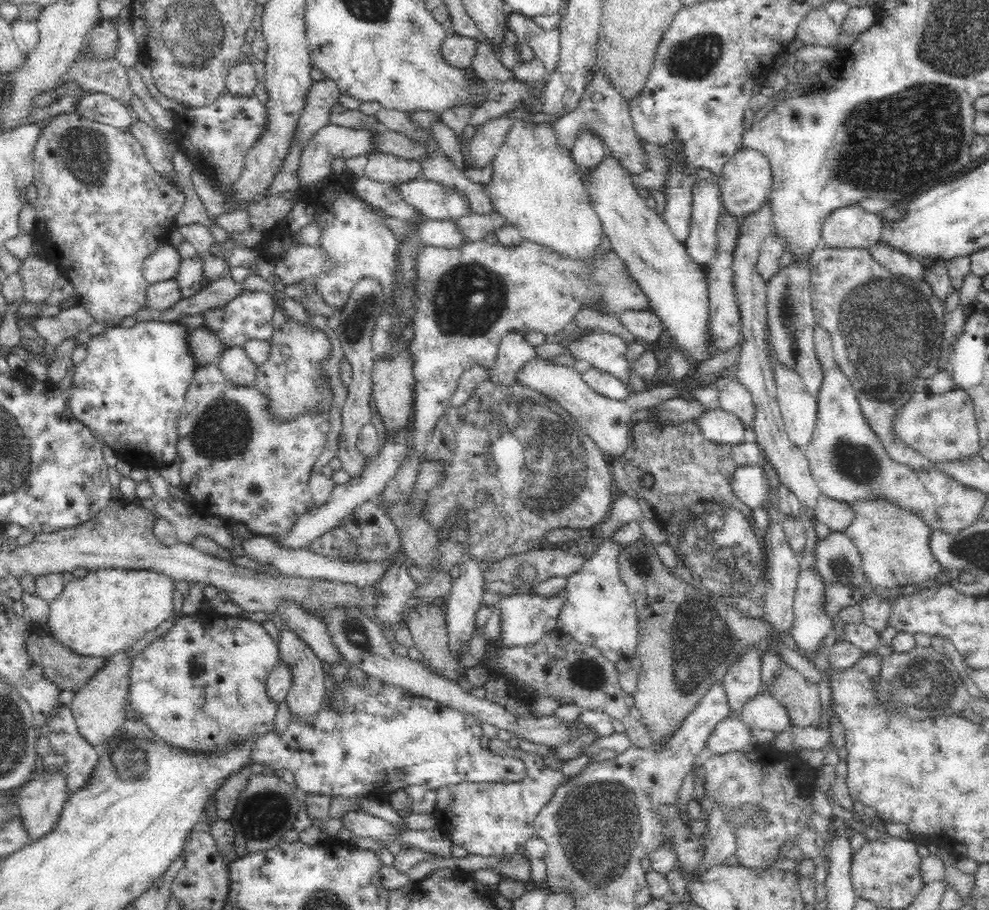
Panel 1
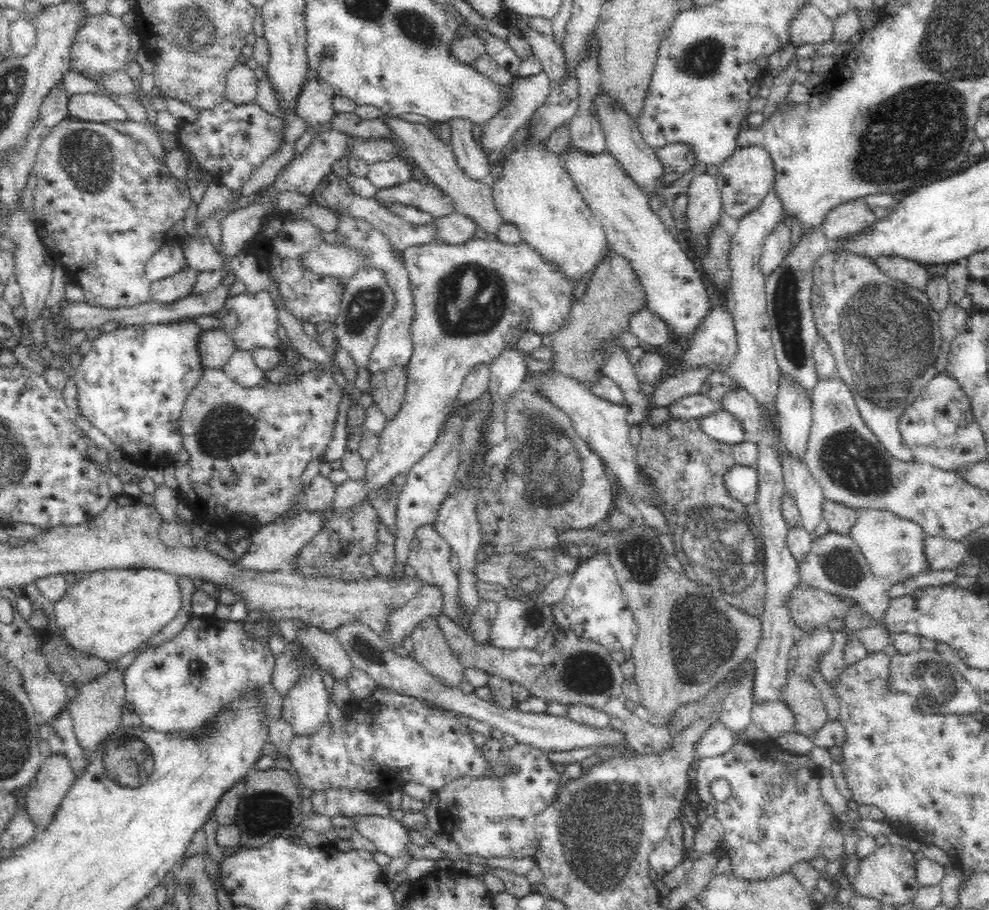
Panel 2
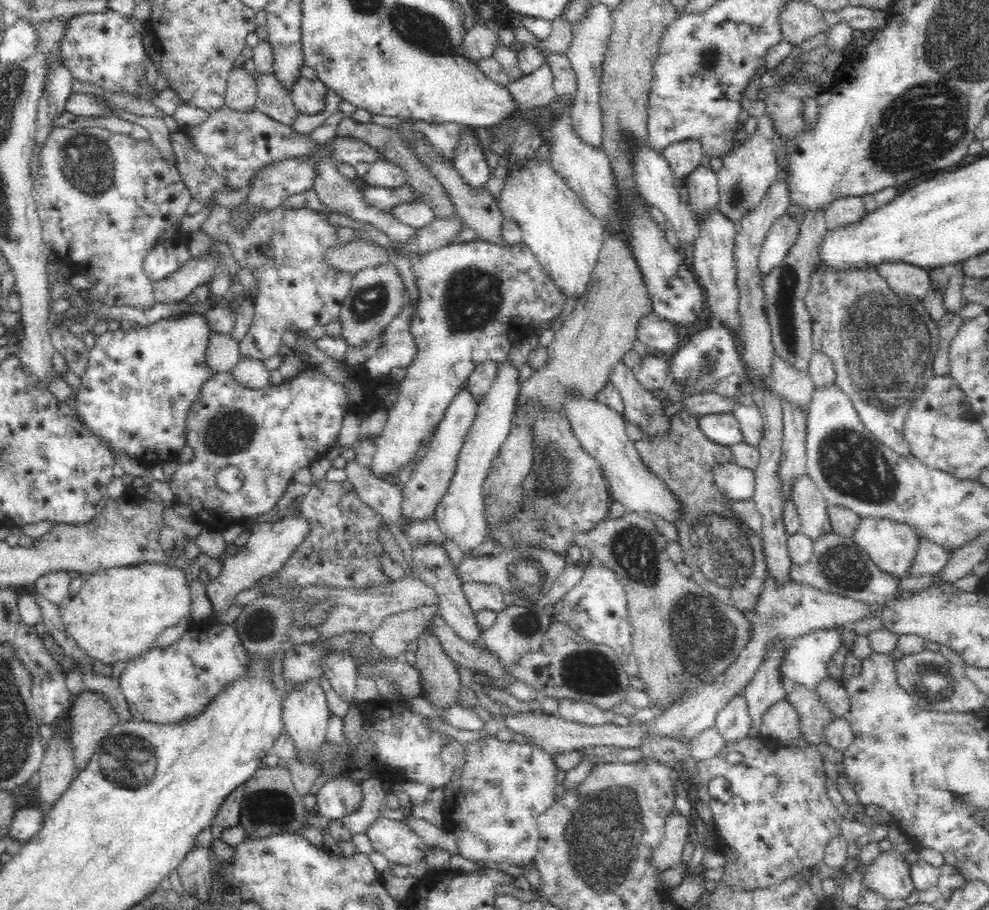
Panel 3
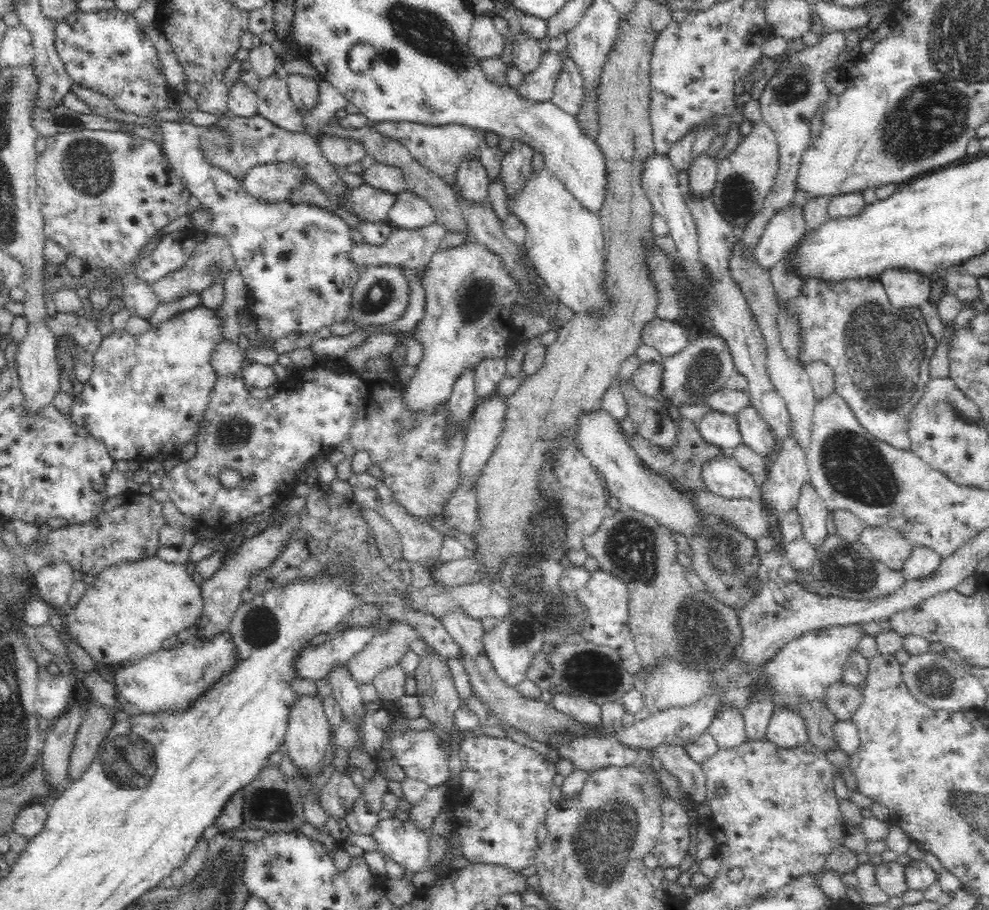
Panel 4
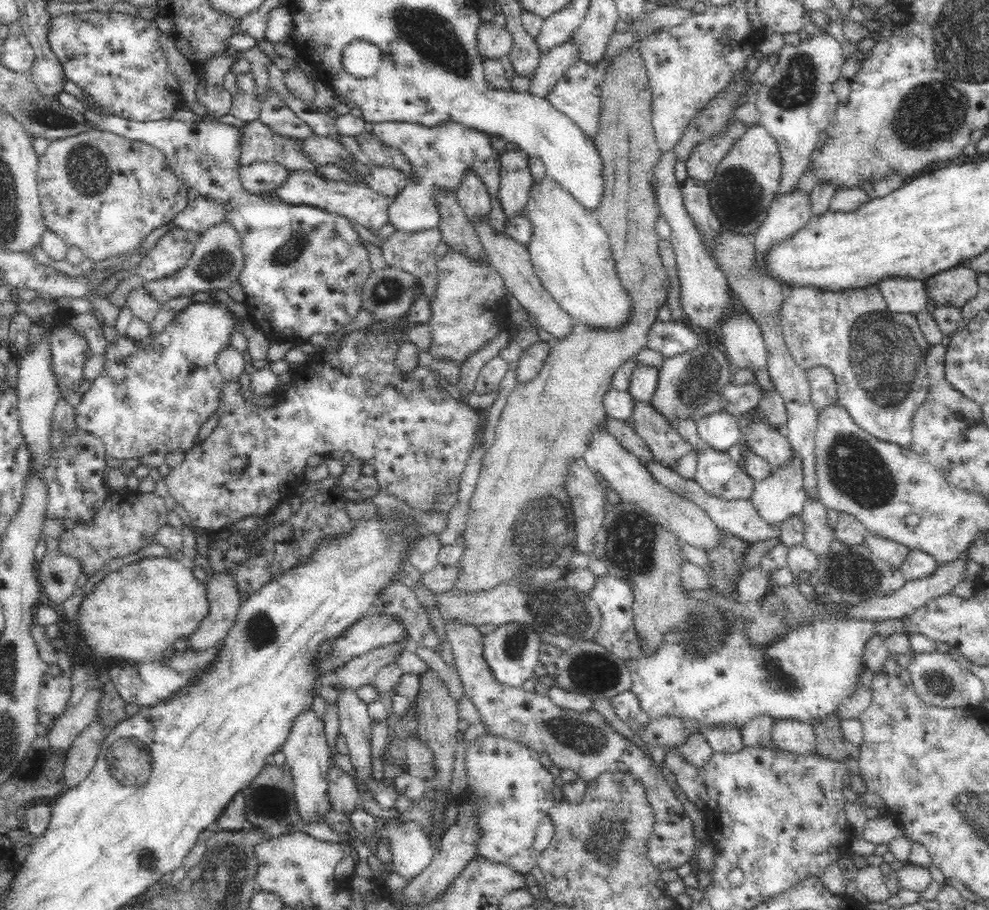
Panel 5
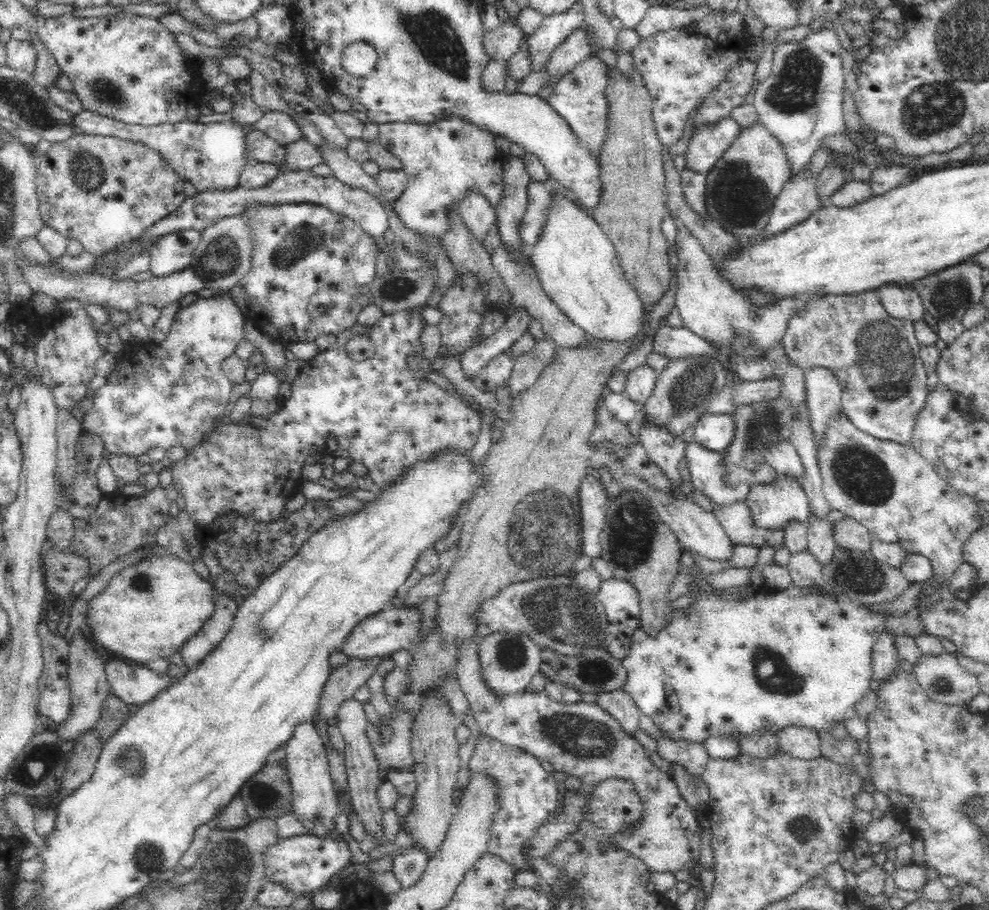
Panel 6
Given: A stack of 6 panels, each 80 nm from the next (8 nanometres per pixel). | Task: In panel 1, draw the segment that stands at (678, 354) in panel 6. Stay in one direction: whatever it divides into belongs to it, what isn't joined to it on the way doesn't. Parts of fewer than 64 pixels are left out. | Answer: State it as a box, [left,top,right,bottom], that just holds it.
[618,311,662,345]

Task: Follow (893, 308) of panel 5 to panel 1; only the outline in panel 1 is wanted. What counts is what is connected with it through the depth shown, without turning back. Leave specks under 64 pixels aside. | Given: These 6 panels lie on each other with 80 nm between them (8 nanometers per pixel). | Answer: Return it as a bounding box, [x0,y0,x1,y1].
[870,241,925,279]

